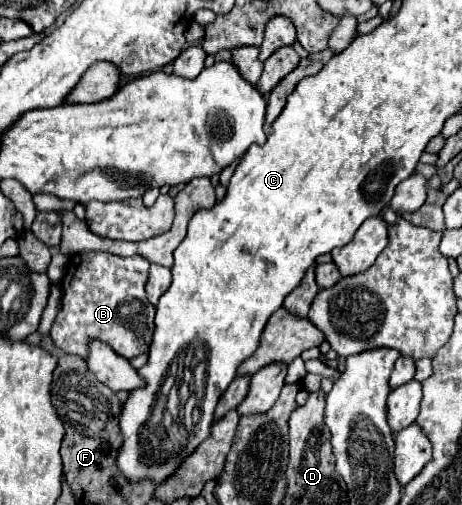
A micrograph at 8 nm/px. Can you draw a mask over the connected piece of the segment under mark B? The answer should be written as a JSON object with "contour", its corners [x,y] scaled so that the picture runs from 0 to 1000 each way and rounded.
{"contour":[[[184,499],[154,507],[132,558],[132,614],[110,650],[119,685],[180,709],[188,701],[188,677],[219,669],[266,709],[314,701],[335,650],[335,606],[318,594],[314,578],[323,527],[323,515],[301,503],[249,507],[232,499]]]}

